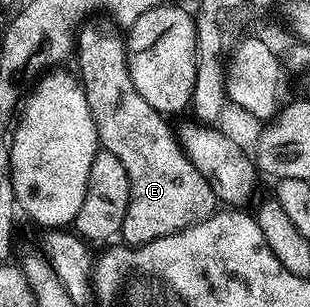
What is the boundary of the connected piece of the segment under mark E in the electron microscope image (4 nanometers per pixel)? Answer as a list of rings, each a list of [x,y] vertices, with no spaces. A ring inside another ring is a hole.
[[[84,27],[75,35],[76,70],[80,75],[81,88],[87,93],[92,92],[94,83],[101,90],[97,95],[98,100],[95,95],[89,101],[91,115],[97,126],[97,138],[104,150],[115,153],[115,157],[123,161],[123,169],[127,169],[131,185],[129,208],[123,217],[120,242],[130,243],[128,246],[136,249],[161,237],[186,231],[195,223],[202,223],[208,215],[218,210],[217,194],[211,189],[209,180],[181,148],[180,138],[174,128],[173,131],[169,128],[170,120],[151,109],[151,105],[147,105],[147,100],[139,94],[139,89],[130,86],[127,93],[133,104],[129,111],[137,119],[125,119],[121,123],[117,115],[123,114],[125,107],[121,103],[113,104],[112,99],[123,98],[125,91],[121,87],[105,91],[109,87],[108,79],[116,71],[121,77],[128,76],[129,52],[126,40],[101,27]]]

